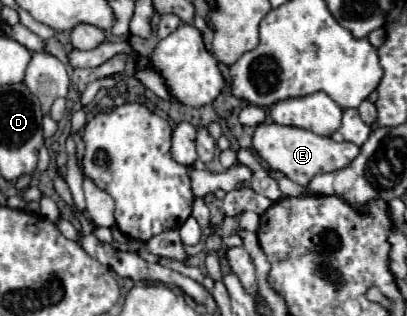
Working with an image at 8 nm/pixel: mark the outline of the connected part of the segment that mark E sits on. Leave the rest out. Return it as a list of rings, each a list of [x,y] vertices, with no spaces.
[[[258,124],[252,136],[252,146],[258,156],[268,162],[270,168],[284,172],[292,182],[300,186],[308,186],[312,176],[322,172],[334,172],[348,166],[358,154],[360,148],[352,142],[334,142],[332,138],[318,136],[310,130],[302,130],[296,126],[280,126],[280,124]]]

